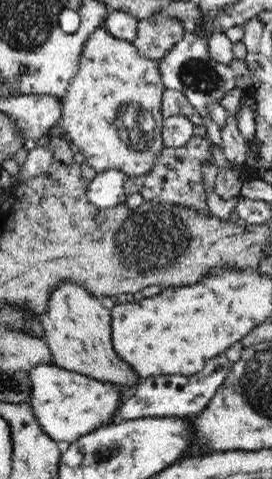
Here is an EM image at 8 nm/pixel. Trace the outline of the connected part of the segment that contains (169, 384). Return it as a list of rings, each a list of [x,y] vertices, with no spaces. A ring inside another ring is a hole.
[[[225,353],[213,357],[206,363],[205,369],[185,377],[183,375],[159,375],[159,377],[149,377],[133,399],[126,401],[119,407],[116,416],[116,424],[125,420],[135,420],[140,418],[181,418],[187,419],[199,413],[209,404],[223,386],[225,380],[231,372],[232,365],[228,361]]]

